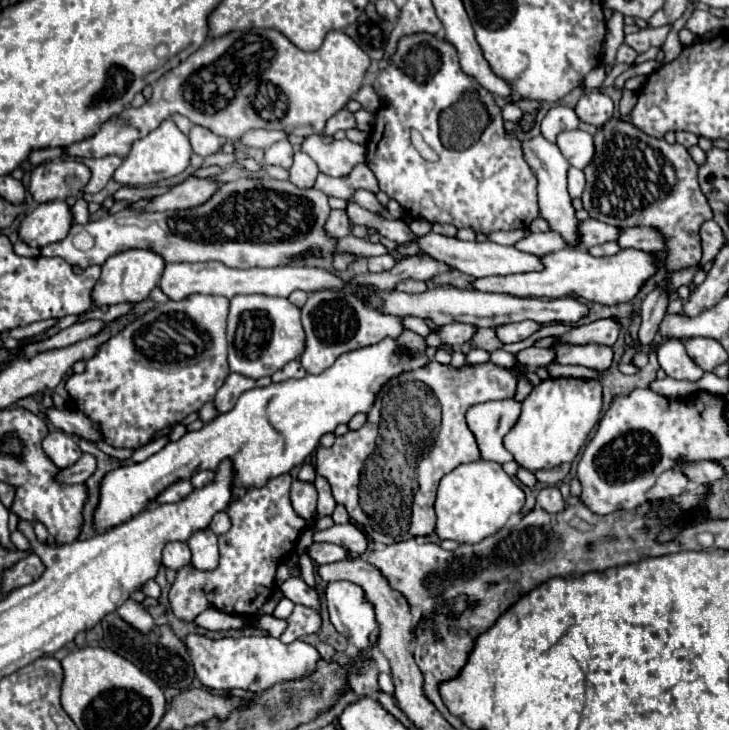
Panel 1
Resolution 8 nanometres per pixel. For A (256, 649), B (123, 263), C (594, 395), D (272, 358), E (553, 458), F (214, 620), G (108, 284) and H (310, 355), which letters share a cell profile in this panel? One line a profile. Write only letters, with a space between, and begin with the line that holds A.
A
B G
C E
D
F
H

